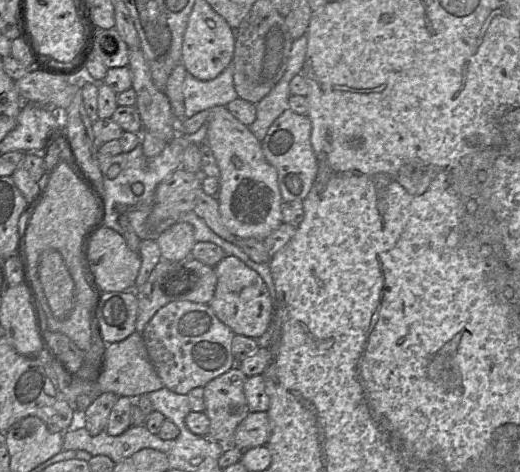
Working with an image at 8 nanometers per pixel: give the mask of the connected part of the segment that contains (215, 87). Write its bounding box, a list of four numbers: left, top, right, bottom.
[183,60,237,117]

